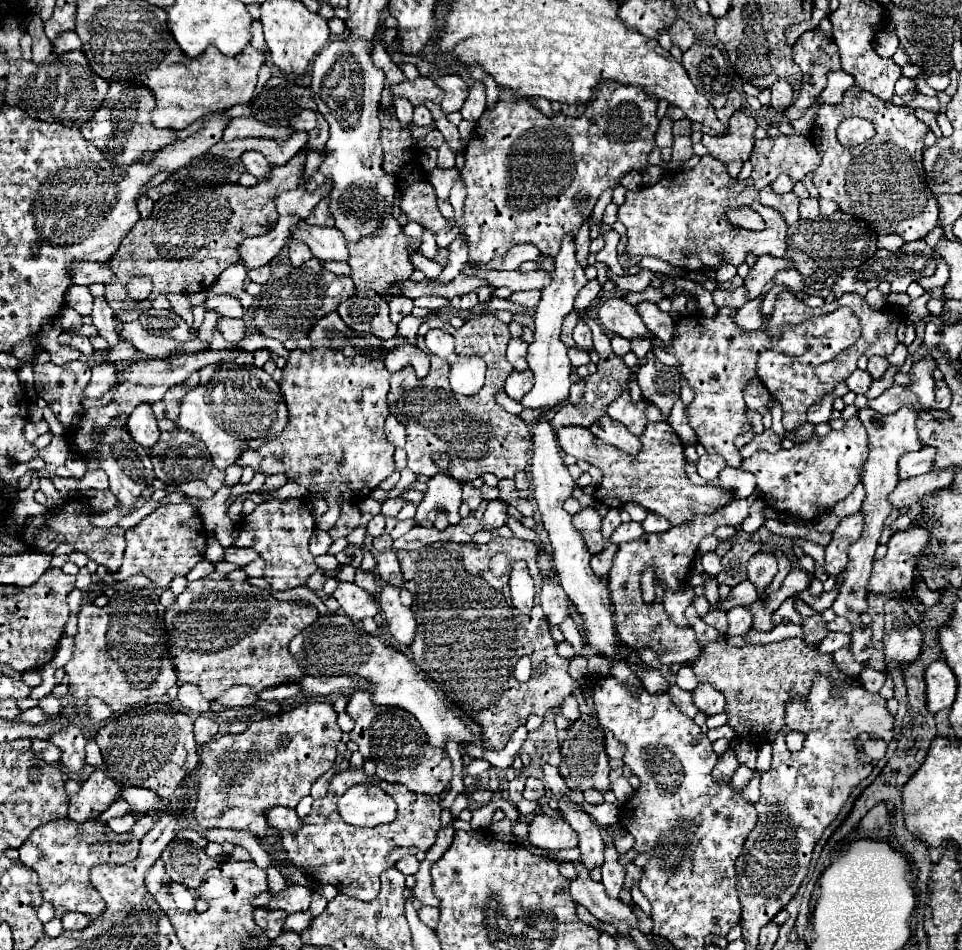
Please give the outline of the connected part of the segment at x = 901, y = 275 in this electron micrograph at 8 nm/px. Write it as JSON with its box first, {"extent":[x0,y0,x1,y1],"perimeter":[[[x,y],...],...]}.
{"extent":[831,241,937,299],"perimeter":[[[915,241],[915,243],[905,243],[899,251],[887,251],[887,249],[877,249],[871,259],[867,259],[861,267],[857,269],[843,269],[831,287],[831,293],[835,299],[839,299],[845,293],[857,293],[865,295],[869,289],[877,287],[881,281],[891,283],[891,293],[905,293],[907,285],[917,281],[919,277],[933,275],[937,269],[937,259],[933,247],[929,247],[925,241]]]}

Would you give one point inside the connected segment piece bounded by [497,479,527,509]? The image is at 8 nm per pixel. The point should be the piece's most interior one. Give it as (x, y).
(506, 487)

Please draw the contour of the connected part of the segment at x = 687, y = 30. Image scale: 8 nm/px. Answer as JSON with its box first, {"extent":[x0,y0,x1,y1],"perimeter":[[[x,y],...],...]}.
{"extent":[669,19,695,53],"perimeter":[[[679,19],[679,23],[675,23],[675,27],[671,27],[669,35],[671,35],[673,45],[679,47],[683,53],[685,53],[687,49],[691,49],[691,45],[695,43],[695,35],[693,35],[689,23],[685,23],[683,19]]]}

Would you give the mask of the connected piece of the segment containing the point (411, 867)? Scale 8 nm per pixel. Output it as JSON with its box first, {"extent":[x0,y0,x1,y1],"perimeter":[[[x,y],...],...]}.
{"extent":[395,855,419,875],"perimeter":[[[409,855],[409,857],[401,859],[401,861],[397,861],[395,867],[397,867],[401,873],[405,873],[405,875],[415,875],[415,873],[419,871],[419,861],[417,861],[413,855]]]}

